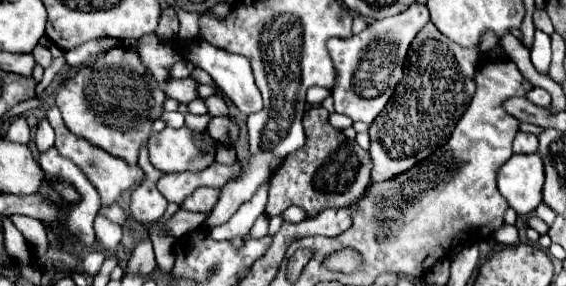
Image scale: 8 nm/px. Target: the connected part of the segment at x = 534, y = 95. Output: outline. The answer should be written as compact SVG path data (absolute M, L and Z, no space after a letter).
M530 89L526 93L526 99L538 107L548 107L550 105L550 93L544 89Z

